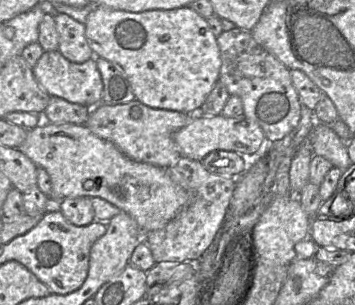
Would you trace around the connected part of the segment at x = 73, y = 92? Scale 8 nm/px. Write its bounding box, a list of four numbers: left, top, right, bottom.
[32,50,103,108]

